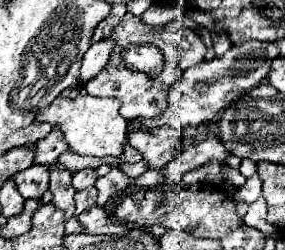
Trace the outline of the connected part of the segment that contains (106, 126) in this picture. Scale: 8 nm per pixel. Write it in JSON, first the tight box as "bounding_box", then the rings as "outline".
{"bounding_box":[37,95,127,157],"outline":[[[81,95],[77,99],[57,97],[45,111],[37,113],[37,121],[51,123],[59,127],[69,149],[77,155],[91,157],[119,157],[123,153],[123,143],[127,137],[127,119],[119,115],[121,101],[117,99],[99,99],[91,95]]]}

